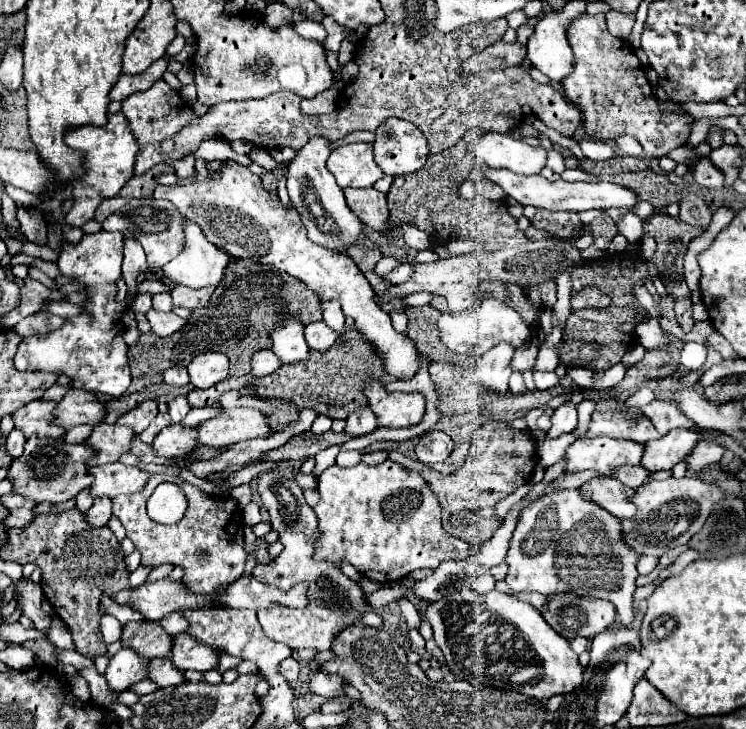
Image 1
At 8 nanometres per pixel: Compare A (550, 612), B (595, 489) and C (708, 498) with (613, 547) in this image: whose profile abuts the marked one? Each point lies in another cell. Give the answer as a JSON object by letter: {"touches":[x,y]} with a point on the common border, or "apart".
{"A":{"touches":[590,596]},"B":{"touches":[597,504]},"C":{"touches":[624,539]}}

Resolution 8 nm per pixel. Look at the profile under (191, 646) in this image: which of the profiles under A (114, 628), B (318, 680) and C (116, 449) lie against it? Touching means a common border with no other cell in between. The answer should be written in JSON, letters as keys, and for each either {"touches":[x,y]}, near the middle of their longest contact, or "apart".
{"A":"apart","B":"apart","C":"apart"}

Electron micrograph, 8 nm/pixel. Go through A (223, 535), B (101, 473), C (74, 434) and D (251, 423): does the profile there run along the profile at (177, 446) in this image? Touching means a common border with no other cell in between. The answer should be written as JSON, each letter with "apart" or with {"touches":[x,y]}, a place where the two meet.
{"A":"apart","B":"apart","C":"apart","D":{"touches":[197,435]}}

